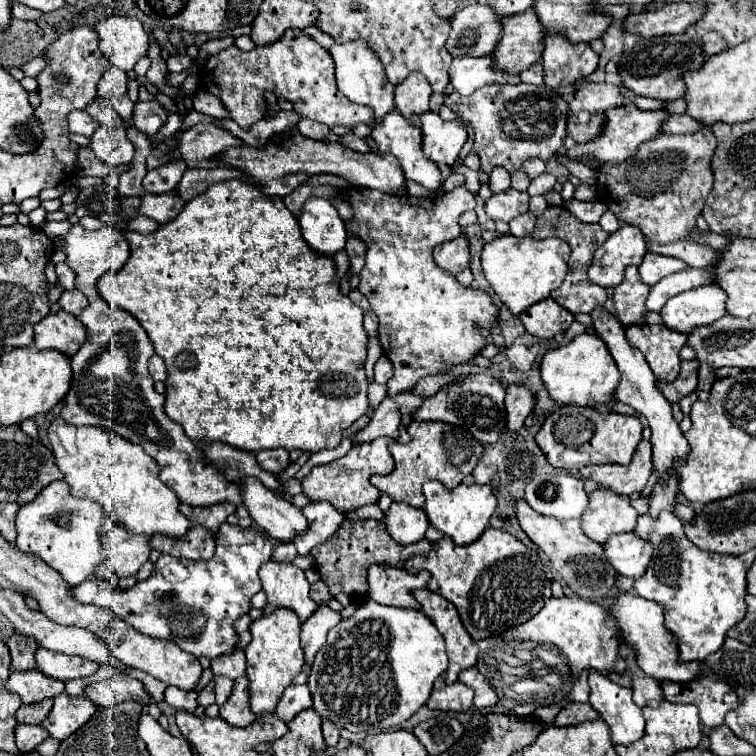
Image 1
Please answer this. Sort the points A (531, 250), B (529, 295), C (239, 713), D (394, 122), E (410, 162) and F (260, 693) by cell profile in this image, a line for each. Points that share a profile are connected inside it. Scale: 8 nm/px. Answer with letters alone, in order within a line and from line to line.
A B
C
D E
F

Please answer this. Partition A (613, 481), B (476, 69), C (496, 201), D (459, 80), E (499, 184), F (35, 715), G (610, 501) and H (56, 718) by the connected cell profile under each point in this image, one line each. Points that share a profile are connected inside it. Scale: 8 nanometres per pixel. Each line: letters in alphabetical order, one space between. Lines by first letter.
A
B D
C
E
F
G
H

